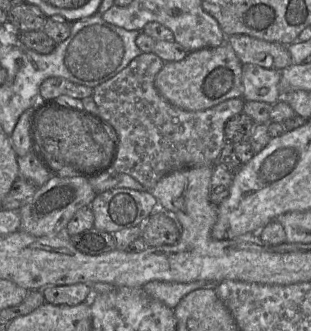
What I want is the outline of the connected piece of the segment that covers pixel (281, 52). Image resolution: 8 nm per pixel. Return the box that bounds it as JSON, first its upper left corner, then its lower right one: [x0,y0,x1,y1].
[225,35,292,71]

